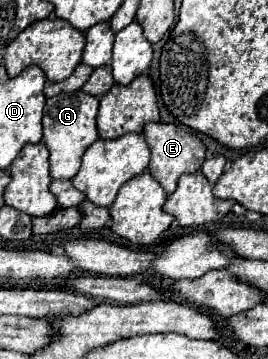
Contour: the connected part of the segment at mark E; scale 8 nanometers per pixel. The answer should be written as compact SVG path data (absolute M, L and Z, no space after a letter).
M148 123L144 127L144 137L146 143L152 151L152 159L150 159L150 173L158 179L158 183L162 185L162 189L170 195L176 185L180 175L184 173L194 173L200 171L204 159L206 159L206 145L202 143L202 139L192 133L188 127L184 125L172 125L172 123Z

